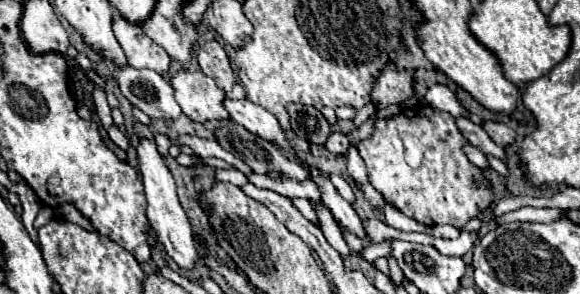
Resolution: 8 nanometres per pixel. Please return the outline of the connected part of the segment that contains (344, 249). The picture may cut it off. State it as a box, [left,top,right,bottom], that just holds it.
[315,203,351,259]

